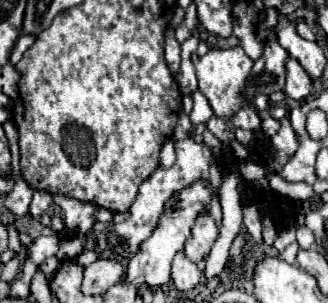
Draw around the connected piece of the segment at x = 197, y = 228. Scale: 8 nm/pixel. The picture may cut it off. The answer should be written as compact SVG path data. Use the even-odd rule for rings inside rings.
M208 210L198 214L198 220L192 226L192 236L184 244L184 254L188 260L198 264L202 258L210 256L210 248L220 236L220 224L214 222Z

